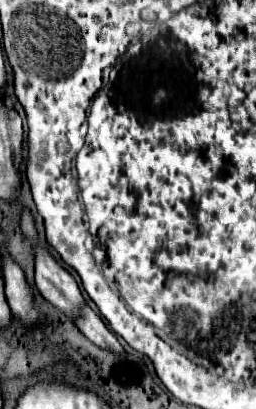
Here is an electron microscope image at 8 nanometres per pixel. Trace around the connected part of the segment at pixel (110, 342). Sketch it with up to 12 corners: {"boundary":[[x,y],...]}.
{"boundary":[[91,307],[77,327],[97,347],[123,353],[115,333]]}

